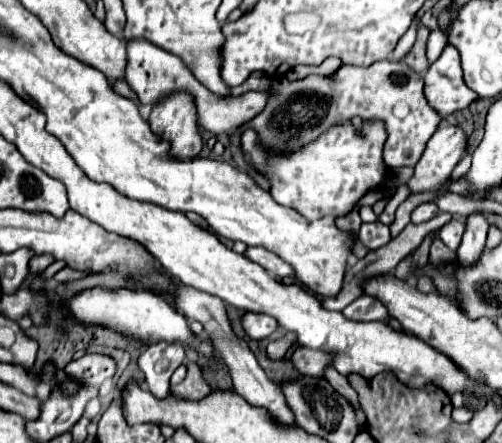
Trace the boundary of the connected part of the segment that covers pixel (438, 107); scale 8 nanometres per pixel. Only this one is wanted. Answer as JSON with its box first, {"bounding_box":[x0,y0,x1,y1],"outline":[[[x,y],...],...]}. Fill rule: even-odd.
{"bounding_box":[425,45,477,119],"outline":[[[447,45],[437,63],[433,63],[425,75],[425,99],[441,115],[441,119],[465,109],[477,99],[477,93],[463,81],[459,51]]]}

